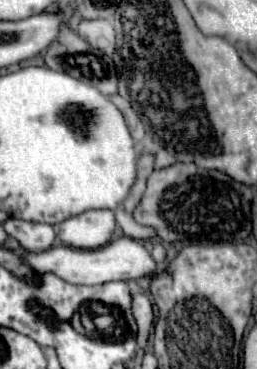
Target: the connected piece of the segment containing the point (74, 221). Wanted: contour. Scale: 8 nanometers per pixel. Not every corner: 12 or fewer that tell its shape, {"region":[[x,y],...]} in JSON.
{"region":[[85,211],[55,225],[57,237],[79,249],[111,239],[115,215]]}

